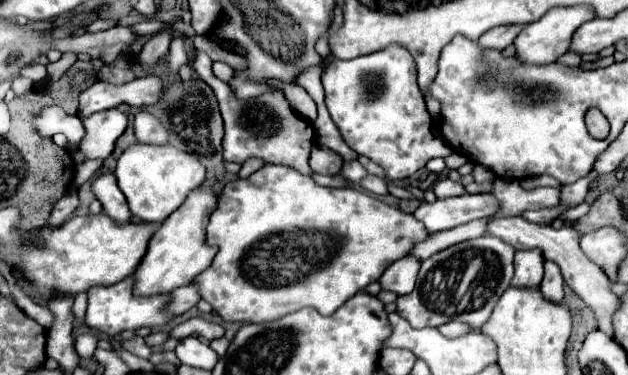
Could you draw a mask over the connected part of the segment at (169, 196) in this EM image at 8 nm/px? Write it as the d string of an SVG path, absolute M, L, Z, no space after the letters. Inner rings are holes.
M136 143L120 155L114 175L120 191L128 201L130 213L148 223L162 223L174 209L184 203L190 191L204 183L206 169L196 163L192 155L184 155L184 151L176 151L172 145L156 147Z

